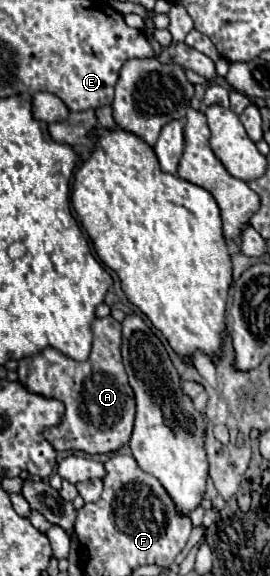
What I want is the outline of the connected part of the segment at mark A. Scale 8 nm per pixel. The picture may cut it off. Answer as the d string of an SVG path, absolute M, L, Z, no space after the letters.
M111 315L91 323L93 349L87 361L77 363L61 355L53 347L23 357L17 363L19 381L31 391L45 397L55 397L65 403L65 419L59 427L45 429L47 441L55 451L83 451L89 455L119 451L129 443L135 421L133 389L127 383L121 363L121 323Z

